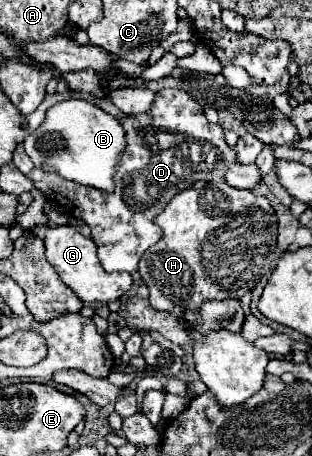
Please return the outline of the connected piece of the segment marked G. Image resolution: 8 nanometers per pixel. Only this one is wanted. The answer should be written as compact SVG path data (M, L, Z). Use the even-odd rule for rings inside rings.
M72 225L66 227L50 227L44 235L46 259L56 269L60 279L88 305L106 305L110 301L120 299L132 287L130 273L106 273L98 263L94 241L80 235Z

